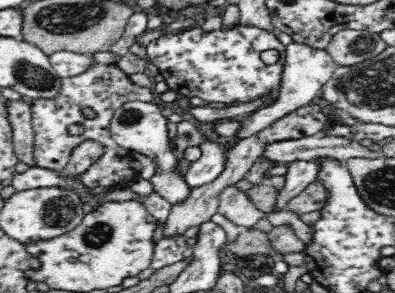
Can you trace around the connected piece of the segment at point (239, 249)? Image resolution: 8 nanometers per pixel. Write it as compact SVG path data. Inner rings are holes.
M241 229L237 242L226 242L223 250L225 249L239 256L265 254L265 256L269 256L275 262L283 260L283 257L286 255L284 252L277 252L273 249L273 245L269 241L269 236L265 232L253 229Z

